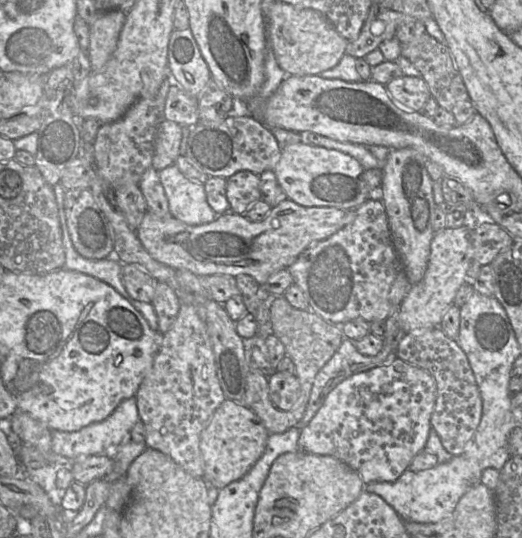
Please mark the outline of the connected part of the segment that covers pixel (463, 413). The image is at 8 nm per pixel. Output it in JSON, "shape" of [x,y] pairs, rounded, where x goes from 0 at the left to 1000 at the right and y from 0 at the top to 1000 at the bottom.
{"shape":[[[831,608],[831,610],[820,610],[814,613],[808,613],[805,617],[787,617],[787,619],[780,619],[764,636],[761,649],[759,649],[759,662],[761,665],[787,677],[787,678],[795,678],[807,686],[816,688],[824,697],[828,697],[835,708],[835,716],[837,716],[837,736],[835,736],[835,747],[833,747],[833,755],[831,755],[831,762],[828,766],[826,771],[826,779],[824,779],[824,786],[826,786],[826,794],[835,801],[835,805],[839,807],[843,820],[849,827],[849,831],[868,848],[879,848],[883,846],[889,836],[893,827],[904,818],[904,812],[914,797],[914,794],[918,792],[918,786],[921,783],[921,775],[923,775],[923,740],[920,734],[920,727],[916,723],[916,716],[906,693],[906,688],[902,684],[902,678],[898,675],[898,669],[891,658],[891,654],[885,651],[885,647],[879,643],[877,636],[860,628],[847,613],[843,608]]]}

